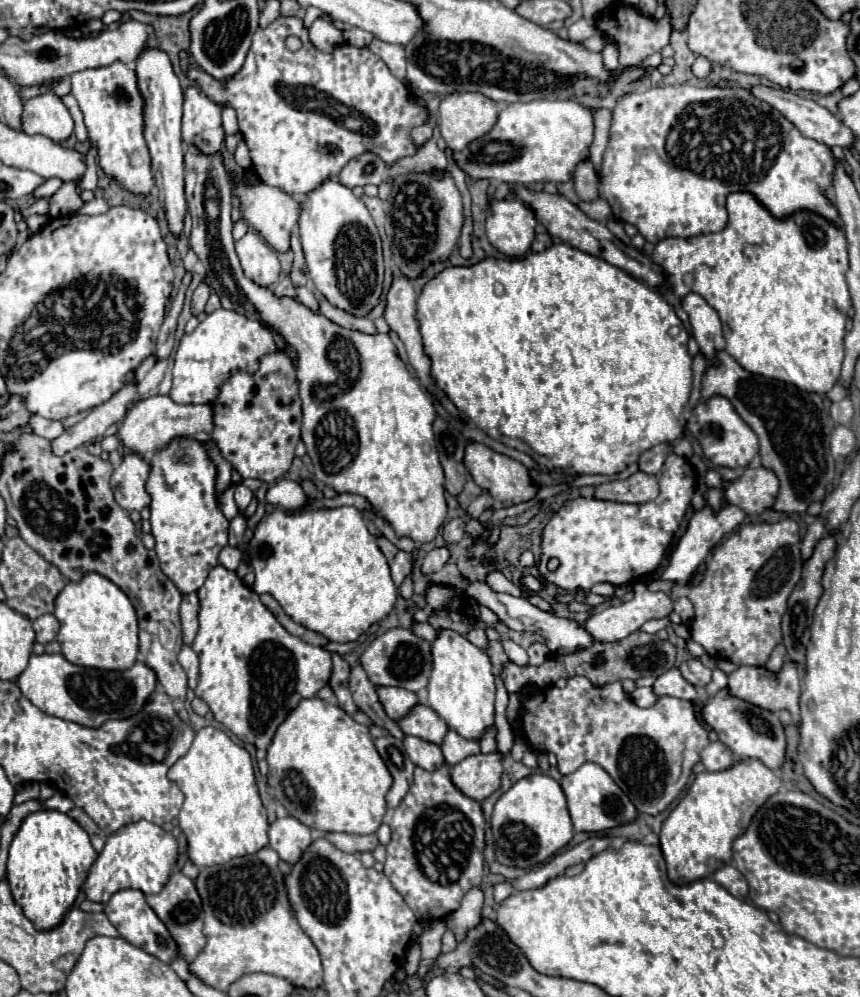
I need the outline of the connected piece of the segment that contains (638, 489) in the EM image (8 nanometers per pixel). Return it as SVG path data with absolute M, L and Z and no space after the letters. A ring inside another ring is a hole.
M637 471L625 481L609 481L595 487L595 499L619 503L647 503L659 495L659 485L653 475Z

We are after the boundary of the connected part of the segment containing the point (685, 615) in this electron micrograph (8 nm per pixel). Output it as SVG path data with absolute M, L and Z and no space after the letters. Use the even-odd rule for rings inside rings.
M679 597L679 599L675 601L675 613L681 617L681 621L683 621L685 625L689 625L691 619L693 619L693 603L691 603L687 597Z

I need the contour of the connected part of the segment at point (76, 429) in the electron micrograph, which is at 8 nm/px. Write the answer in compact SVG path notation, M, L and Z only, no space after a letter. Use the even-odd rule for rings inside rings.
M131 381L127 383L121 391L117 391L107 403L95 407L93 411L89 411L89 415L79 421L77 425L65 429L63 435L59 435L57 439L51 441L53 453L55 455L65 455L77 447L83 447L85 443L95 441L95 437L103 437L105 429L111 423L117 423L125 417L127 411L127 403L133 399L137 391L137 383Z

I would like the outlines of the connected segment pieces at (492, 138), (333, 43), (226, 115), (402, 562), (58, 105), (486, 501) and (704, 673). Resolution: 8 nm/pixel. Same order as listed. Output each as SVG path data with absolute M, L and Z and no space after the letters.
M575 99L511 103L499 113L495 127L485 137L455 153L455 161L473 179L495 177L505 183L523 185L539 181L565 183L573 177L575 167L589 159L593 131L593 109L583 107Z
M317 17L313 21L313 25L309 27L309 37L311 37L311 43L325 53L329 53L331 49L335 49L337 45L343 43L343 31L339 31L325 17Z
M223 107L223 129L227 135L239 135L237 117L235 117L235 111L231 107Z
M399 551L393 565L391 565L391 577L393 577L393 583L399 587L403 583L403 579L407 575L411 575L411 569L413 569L413 557L409 553L403 553Z
M53 91L37 95L25 103L23 131L31 135L45 135L55 143L63 143L73 133L73 117Z
M488 493L478 496L466 510L472 519L478 519L480 515L493 505L493 498Z
M691 659L691 661L685 661L681 667L681 675L695 687L703 689L707 687L707 683L711 681L711 669L707 669L699 659Z

